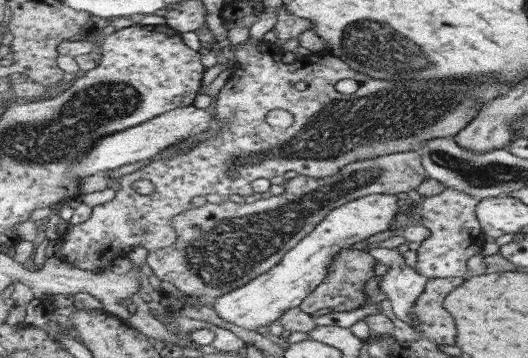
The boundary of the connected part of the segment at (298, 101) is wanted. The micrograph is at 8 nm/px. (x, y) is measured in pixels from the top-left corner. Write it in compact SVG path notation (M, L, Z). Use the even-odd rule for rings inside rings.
M249 40L231 50L237 57L238 64L233 67L231 76L211 106L215 119L225 121L225 126L220 126L215 135L198 142L188 153L177 155L173 159L149 161L145 167L118 179L119 190L114 198L93 207L91 217L85 222L67 228L62 236L62 254L59 257L85 270L96 273L108 271L112 261L117 257L131 257L131 251L135 247L142 246L148 251L154 251L171 246L176 241L176 231L171 225L171 220L188 211L190 201L194 197L216 193L223 199L234 197L250 200L250 195L255 192L252 182L256 179L270 179L292 170L308 177L324 179L340 173L343 167L356 161L383 158L394 153L418 152L421 147L428 145L427 141L430 139L454 138L479 114L484 105L510 88L510 84L500 81L490 81L472 87L466 83L408 83L376 79L352 69L348 63L326 51L305 58L300 57L286 64L281 61L281 55L285 51L277 48L276 44L261 44ZM342 79L354 80L359 84L359 88L351 95L338 93L336 83ZM300 81L306 82L306 90L296 89L296 83ZM272 109L290 112L293 115L293 123L285 129L273 129L272 125L266 123L266 117ZM229 169L236 169L239 176L229 177ZM138 179L148 179L155 187L153 192L149 195L138 193L134 189L134 181Z

